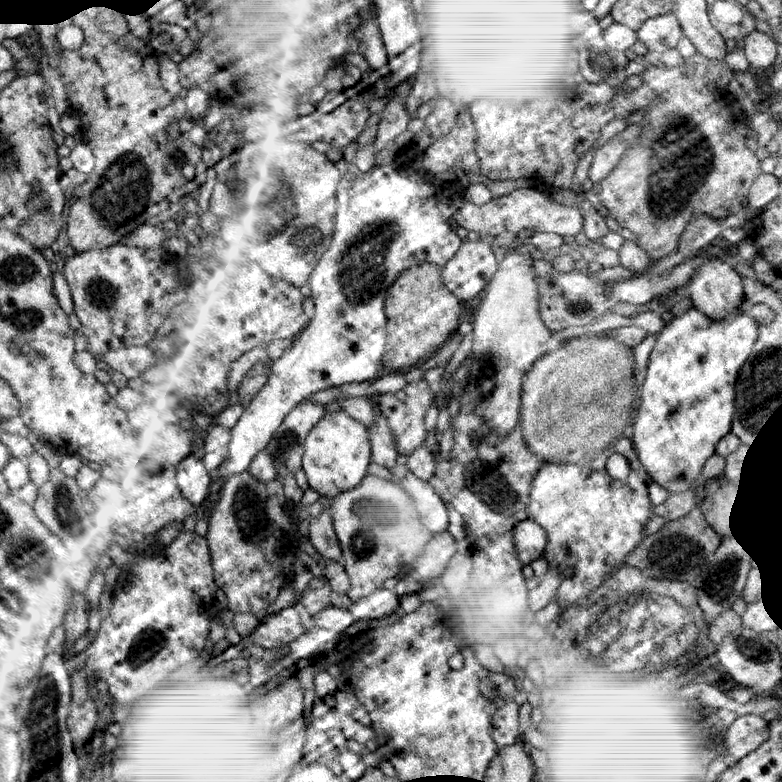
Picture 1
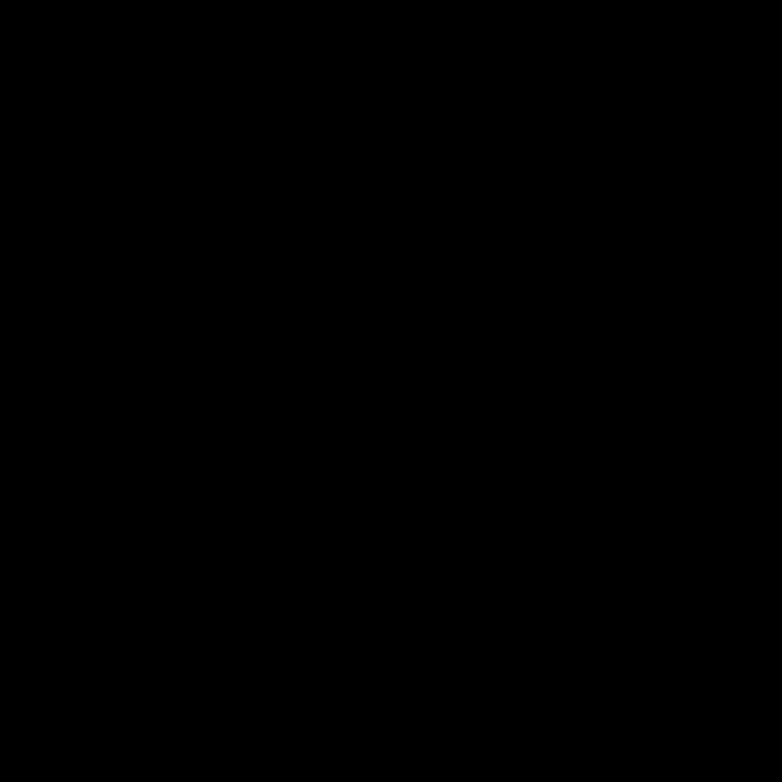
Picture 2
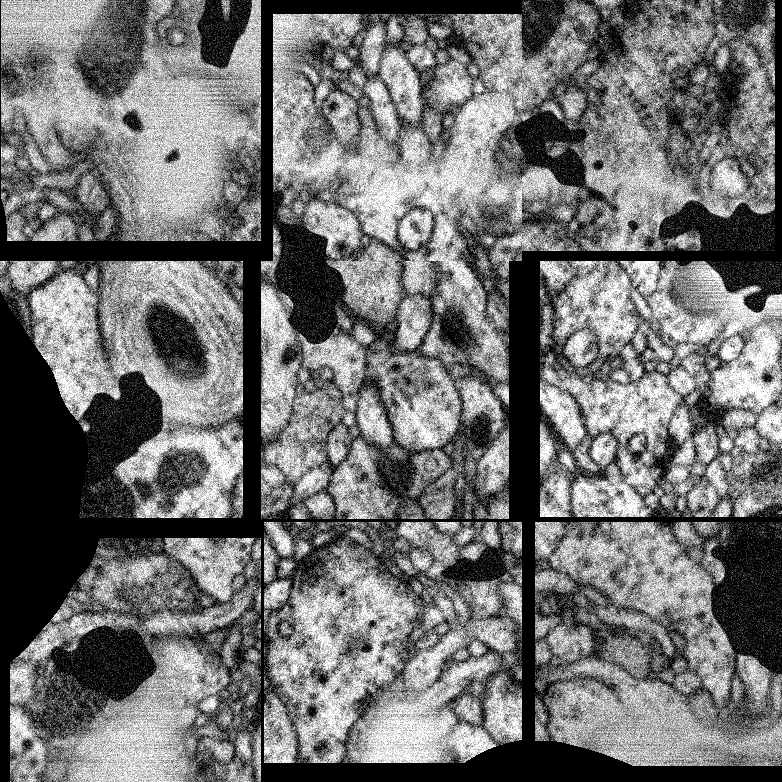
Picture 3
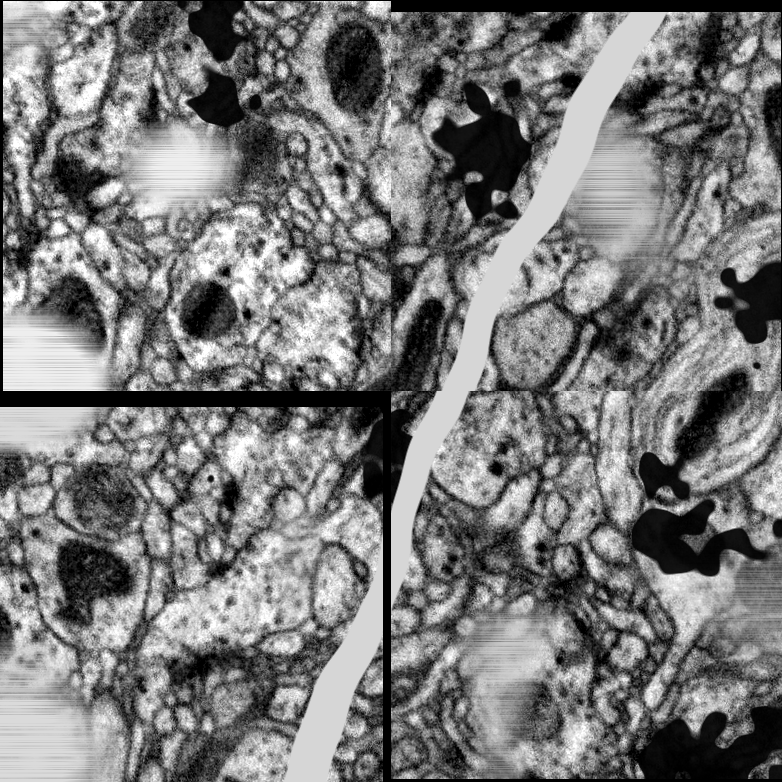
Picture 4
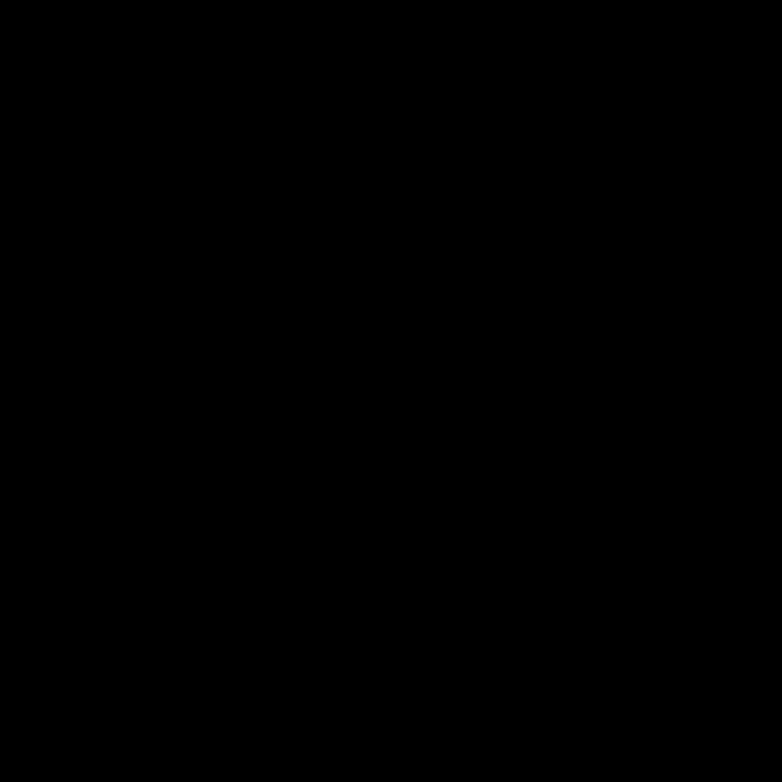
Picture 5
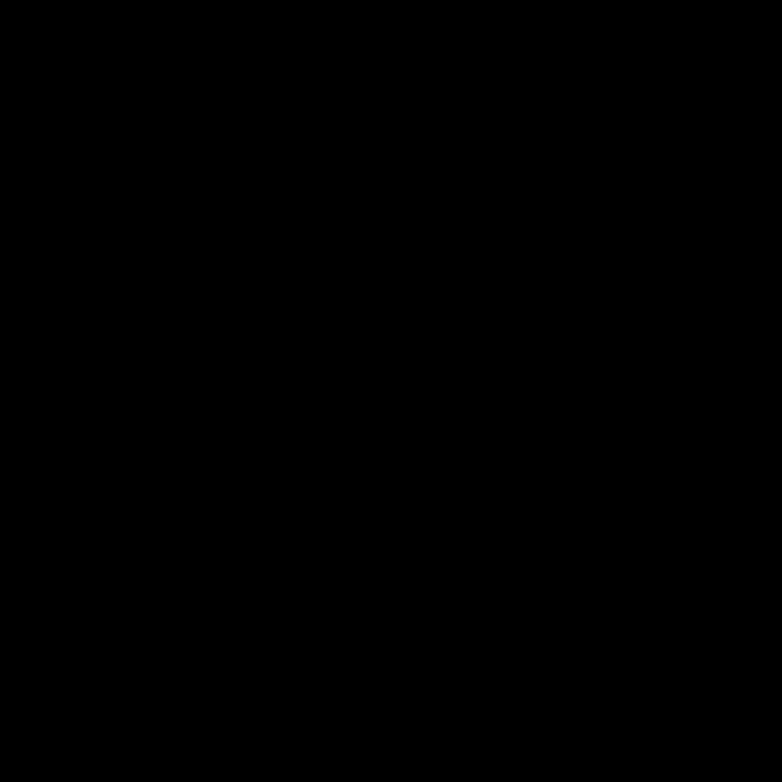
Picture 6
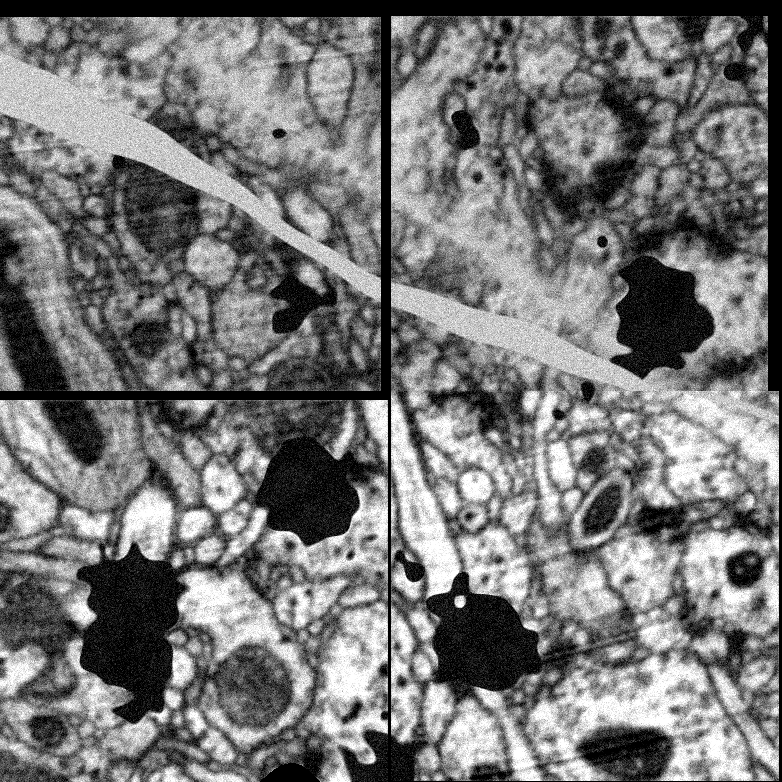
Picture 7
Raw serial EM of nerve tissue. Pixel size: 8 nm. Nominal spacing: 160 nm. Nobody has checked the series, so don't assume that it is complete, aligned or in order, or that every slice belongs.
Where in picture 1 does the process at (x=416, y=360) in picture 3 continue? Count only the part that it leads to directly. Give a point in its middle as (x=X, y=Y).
(x=336, y=452)

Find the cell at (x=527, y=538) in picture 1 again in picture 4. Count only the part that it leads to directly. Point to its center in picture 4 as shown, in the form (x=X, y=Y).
(x=607, y=542)

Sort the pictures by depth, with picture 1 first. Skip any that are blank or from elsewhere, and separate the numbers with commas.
1, 3, 4, 7

